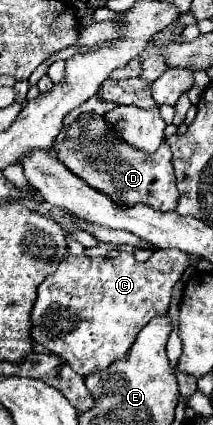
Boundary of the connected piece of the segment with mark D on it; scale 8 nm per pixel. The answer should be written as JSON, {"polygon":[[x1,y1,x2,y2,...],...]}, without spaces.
{"polygon":[[93,116,93,122,87,126,87,130,81,130,77,122,67,128,67,136,59,146,59,160,89,186,109,194,115,202,141,202,157,210,175,210,177,206,179,192,171,166,171,150,161,144,153,156,145,158,145,154,137,154,137,150,131,146,117,142,111,126,101,116]]}

